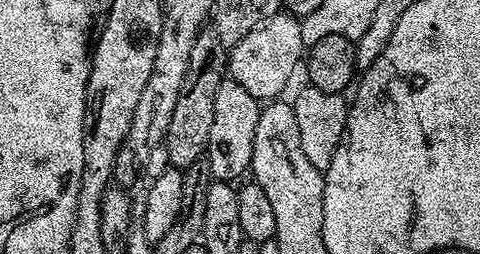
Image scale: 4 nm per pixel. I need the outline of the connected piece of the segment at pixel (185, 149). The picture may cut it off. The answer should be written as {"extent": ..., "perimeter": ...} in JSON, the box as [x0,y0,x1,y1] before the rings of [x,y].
{"extent":[165,27,228,170],"perimeter":[[[204,27],[193,42],[193,52],[189,55],[189,71],[185,71],[185,83],[181,87],[181,95],[173,111],[173,119],[169,119],[169,131],[165,138],[171,165],[176,169],[185,170],[205,157],[209,143],[209,127],[213,127],[213,103],[217,100],[217,87],[221,87],[221,83],[228,76],[228,52],[228,46],[221,43],[219,31],[214,27]]]}

